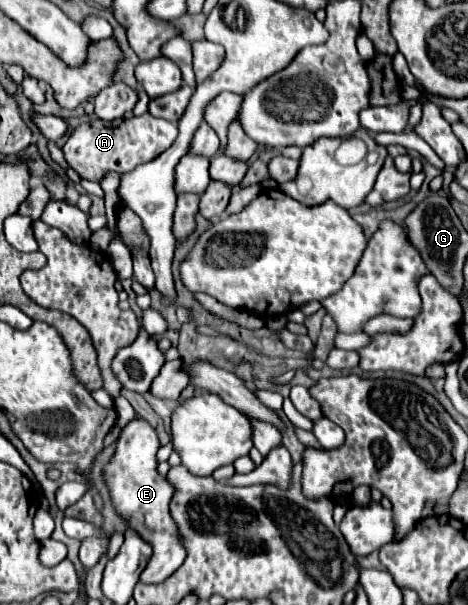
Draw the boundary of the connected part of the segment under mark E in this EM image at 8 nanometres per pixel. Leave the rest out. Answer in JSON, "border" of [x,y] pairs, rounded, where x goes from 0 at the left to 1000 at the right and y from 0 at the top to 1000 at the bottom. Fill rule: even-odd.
{"border":[[[280,694],[263,707],[250,731],[250,744],[224,774],[229,800],[250,846],[267,853],[276,860],[276,869],[288,869],[288,876],[327,902],[327,919],[301,949],[301,962],[314,965],[348,962],[400,922],[400,909],[387,896],[382,873],[374,869],[374,860],[365,860],[365,846],[361,846],[361,830],[374,810],[365,797],[357,797],[357,790],[335,780],[340,740],[344,734],[331,707],[323,707],[310,694]]]}

